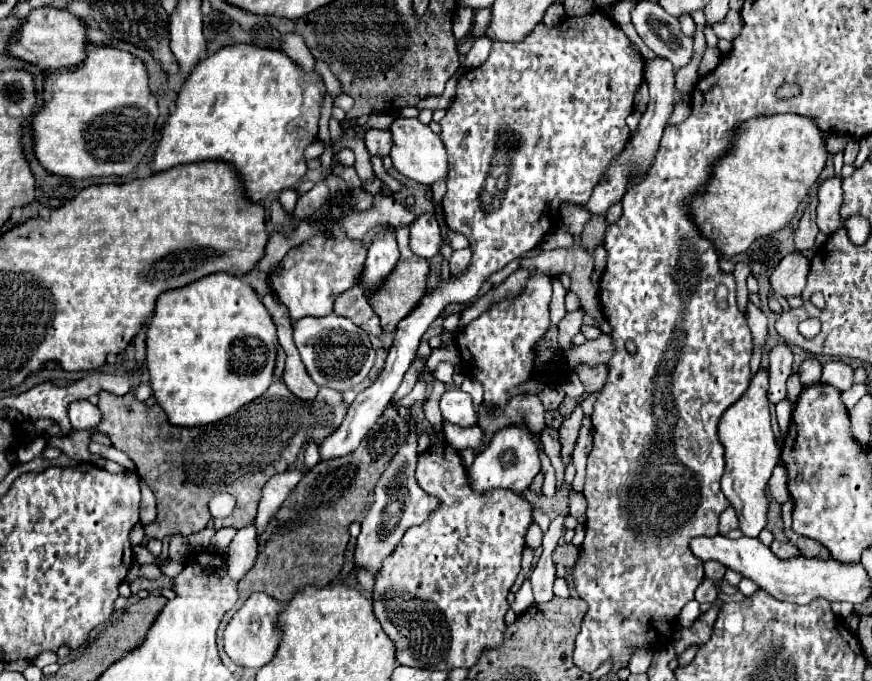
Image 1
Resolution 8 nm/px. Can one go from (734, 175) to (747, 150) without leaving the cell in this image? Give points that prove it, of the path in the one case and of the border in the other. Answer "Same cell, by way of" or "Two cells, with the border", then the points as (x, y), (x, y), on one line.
Same cell, by way of (741, 162)

